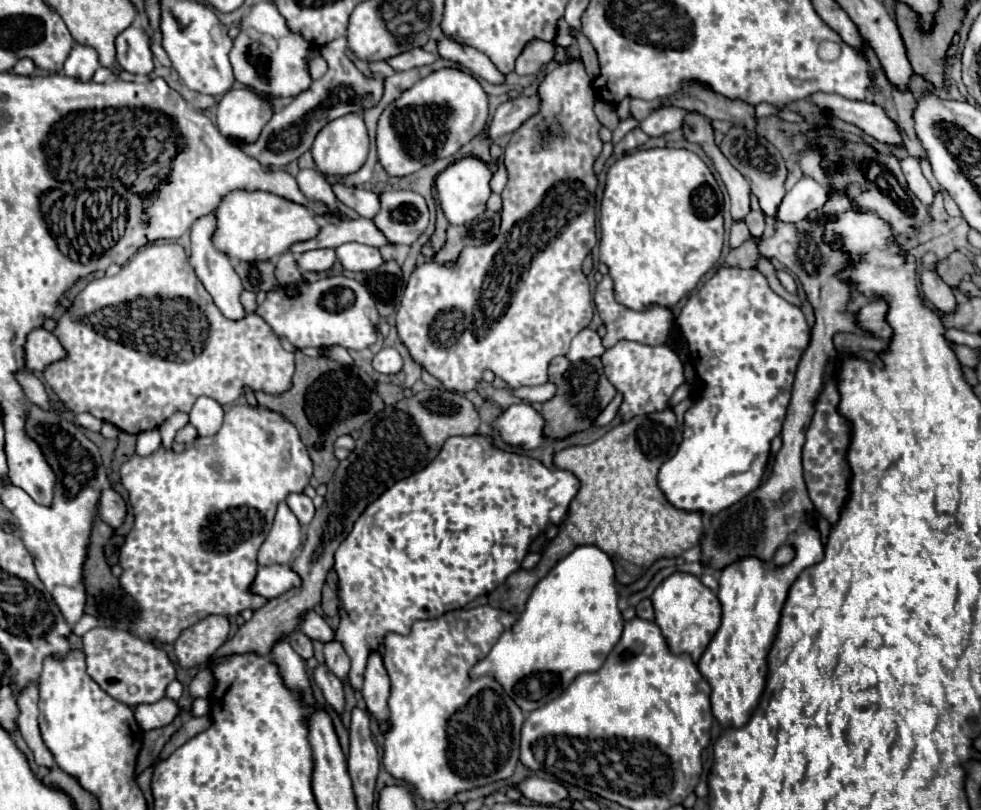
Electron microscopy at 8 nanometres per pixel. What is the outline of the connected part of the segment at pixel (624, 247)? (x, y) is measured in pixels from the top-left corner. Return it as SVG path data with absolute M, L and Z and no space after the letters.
M642 149L634 153L626 153L620 157L606 173L606 187L604 187L604 197L600 205L600 261L608 267L608 275L614 281L614 299L634 311L644 311L652 305L660 307L674 307L680 299L684 299L704 277L706 271L710 271L716 261L720 259L722 253L722 243L724 243L724 223L722 223L722 191L710 173L708 165L692 151L688 149Z

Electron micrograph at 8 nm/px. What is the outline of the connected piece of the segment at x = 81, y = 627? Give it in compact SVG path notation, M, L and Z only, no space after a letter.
M82 615L82 619L74 625L74 633L76 633L76 635L84 635L86 631L90 631L90 629L96 627L96 625L98 625L96 617L92 617L92 615Z

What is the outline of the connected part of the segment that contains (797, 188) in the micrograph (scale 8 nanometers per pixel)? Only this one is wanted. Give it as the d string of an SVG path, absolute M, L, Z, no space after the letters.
M802 177L784 197L780 211L778 211L778 219L786 221L786 223L798 223L802 219L806 219L810 213L818 211L820 207L824 207L824 203L830 199L830 191L824 189L820 183L816 183L814 179Z

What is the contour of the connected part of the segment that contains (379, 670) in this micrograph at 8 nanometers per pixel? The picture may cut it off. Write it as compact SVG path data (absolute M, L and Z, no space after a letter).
M372 651L368 655L368 665L364 671L364 687L362 687L364 701L368 705L368 711L378 719L380 729L386 731L386 719L388 719L388 695L390 695L390 679L382 663L382 655L378 651Z

